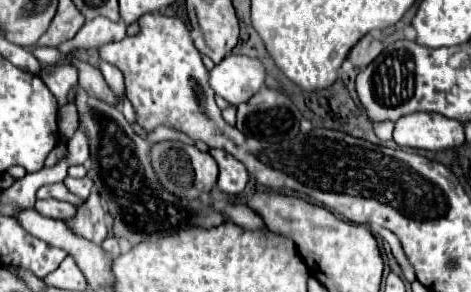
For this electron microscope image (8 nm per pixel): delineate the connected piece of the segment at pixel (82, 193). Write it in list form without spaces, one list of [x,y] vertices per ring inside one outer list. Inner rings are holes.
[[[85,176],[85,178],[65,178],[65,186],[73,192],[73,194],[77,194],[79,198],[87,198],[89,194],[91,194],[91,188],[93,188],[93,182]]]

